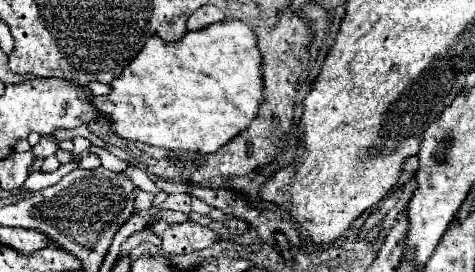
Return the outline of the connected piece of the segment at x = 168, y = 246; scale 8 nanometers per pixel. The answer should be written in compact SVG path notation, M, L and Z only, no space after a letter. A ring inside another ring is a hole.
M157 220L145 230L157 234L161 238L161 248L171 256L203 250L217 240L215 232L193 220L187 220L183 224L167 224L165 220Z

